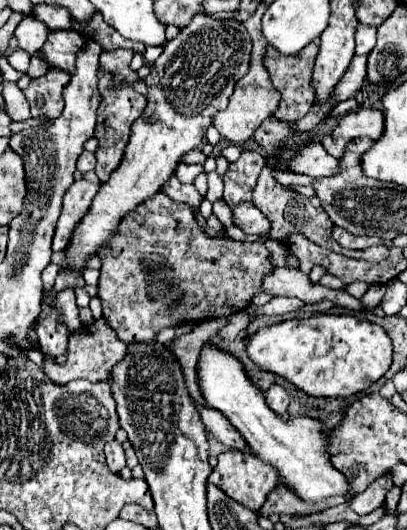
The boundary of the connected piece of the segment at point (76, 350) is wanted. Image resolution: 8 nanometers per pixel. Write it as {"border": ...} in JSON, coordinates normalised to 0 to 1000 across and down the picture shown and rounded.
{"border":[[[233,604],[219,615],[194,619],[189,626],[174,630],[170,638],[170,660],[165,660],[165,683],[160,687],[135,687],[125,679],[111,679],[111,706],[135,721],[135,725],[165,725],[174,717],[194,717],[209,713],[219,721],[263,721],[273,713],[273,698],[287,683],[297,683],[297,675],[312,672],[317,649],[292,645],[287,630],[273,623],[273,615],[263,615],[263,608]]]}

